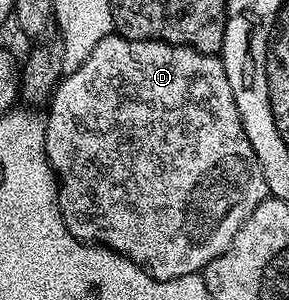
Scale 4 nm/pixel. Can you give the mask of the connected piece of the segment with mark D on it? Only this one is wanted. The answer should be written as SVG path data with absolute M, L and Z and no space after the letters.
M112 32L104 36L91 55L59 83L47 112L45 152L47 163L54 170L59 184L59 207L65 228L69 228L77 240L107 246L125 255L157 280L173 280L202 272L213 259L227 251L229 244L233 244L233 236L237 236L241 224L245 224L253 208L257 208L257 204L269 196L263 166L257 160L257 152L253 152L253 144L249 144L249 136L245 136L233 88L229 88L229 76L225 76L222 57L202 54L191 46L176 46L174 42L129 40Z

